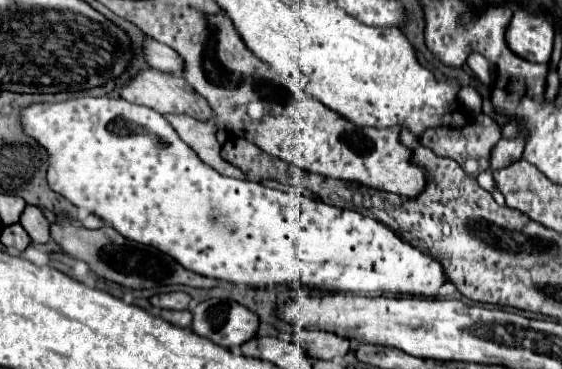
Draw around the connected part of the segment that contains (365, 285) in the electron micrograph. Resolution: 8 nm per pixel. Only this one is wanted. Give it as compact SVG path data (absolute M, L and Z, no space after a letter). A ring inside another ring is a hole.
M81 97L81 99L63 101L63 103L35 103L21 113L21 121L23 121L25 133L31 135L33 139L37 139L49 153L47 181L49 181L53 191L61 193L73 205L77 205L89 213L99 215L105 221L105 225L113 225L123 237L133 239L133 241L143 243L143 245L151 245L151 247L175 257L175 261L179 261L185 269L195 271L199 275L205 275L205 277L211 277L217 281L227 281L227 283L241 285L241 287L257 287L257 289L265 289L265 287L273 287L273 285L285 285L285 283L297 283L303 289L307 289L311 295L319 295L321 291L323 293L351 291L357 295L371 295L371 291L377 291L377 295L435 297L439 293L439 289L447 283L445 269L443 269L443 265L439 265L439 261L431 259L431 255L421 253L413 245L403 243L391 229L387 229L387 225L383 225L371 217L365 217L357 211L339 209L339 207L327 205L323 201L313 201L313 199L303 197L299 193L285 193L285 191L263 187L261 183L255 183L255 181L241 181L241 179L231 179L231 177L219 175L215 169L211 169L209 165L199 161L197 153L173 131L171 123L161 113L155 113L149 107L135 105L135 103L129 103L123 99L113 99L113 97Z

